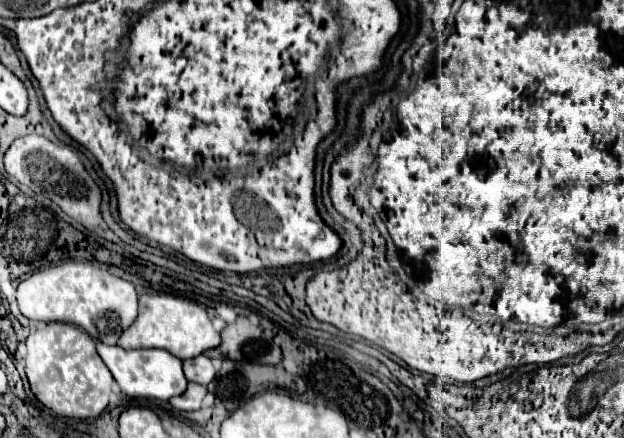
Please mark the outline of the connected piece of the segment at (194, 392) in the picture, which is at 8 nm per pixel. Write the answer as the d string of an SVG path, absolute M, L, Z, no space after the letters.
M189 383L187 391L183 395L171 397L169 403L181 411L195 411L195 409L201 409L201 401L205 395L207 395L207 387L203 387L199 383Z

